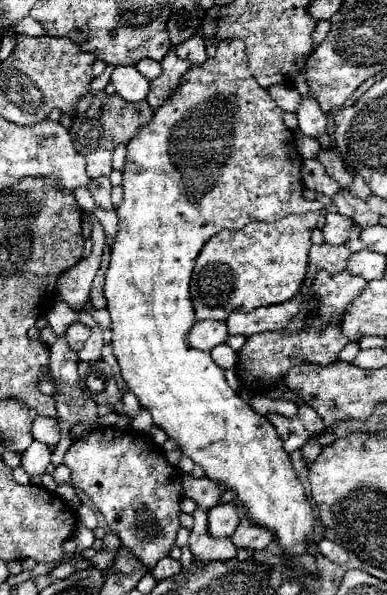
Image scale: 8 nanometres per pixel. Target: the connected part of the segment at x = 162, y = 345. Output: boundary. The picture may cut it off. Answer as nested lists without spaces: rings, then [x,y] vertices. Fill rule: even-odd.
[[[223,40],[217,46],[217,56],[207,60],[203,66],[193,66],[185,78],[183,84],[175,90],[175,96],[171,96],[155,114],[153,120],[139,130],[139,134],[127,144],[127,166],[123,170],[123,202],[117,208],[117,216],[119,216],[119,232],[117,238],[111,246],[111,262],[107,268],[107,278],[105,278],[105,298],[107,298],[107,310],[111,314],[111,330],[113,330],[113,338],[111,338],[111,346],[113,346],[113,354],[119,360],[121,366],[121,376],[127,382],[129,390],[137,396],[137,400],[141,402],[141,406],[145,410],[151,412],[155,426],[159,426],[179,448],[185,456],[189,456],[195,464],[199,464],[205,470],[205,476],[215,480],[219,486],[223,486],[225,490],[235,490],[237,494],[237,506],[243,506],[247,510],[247,516],[253,524],[263,526],[267,530],[273,532],[273,536],[277,538],[281,550],[285,556],[289,556],[289,562],[295,568],[305,570],[307,574],[317,576],[317,560],[315,556],[309,552],[309,544],[311,544],[311,534],[315,530],[317,518],[313,514],[311,502],[307,500],[305,488],[303,484],[297,480],[297,474],[291,466],[289,454],[283,450],[283,442],[279,440],[279,434],[275,432],[273,424],[257,414],[251,404],[247,400],[243,400],[235,390],[231,390],[231,386],[225,380],[223,370],[215,364],[215,360],[211,358],[209,352],[203,350],[195,350],[187,344],[187,334],[191,332],[191,328],[195,326],[195,308],[191,302],[191,294],[189,294],[189,282],[191,282],[191,274],[193,274],[193,266],[195,266],[195,258],[199,256],[203,244],[217,232],[221,232],[223,228],[227,230],[241,230],[243,226],[247,226],[253,220],[263,220],[263,222],[275,222],[281,220],[289,214],[303,214],[303,212],[317,212],[324,209],[323,205],[317,200],[305,200],[303,198],[303,184],[301,184],[301,156],[295,148],[295,136],[293,132],[283,124],[283,110],[275,104],[275,100],[269,96],[269,92],[265,88],[261,88],[251,70],[247,68],[247,60],[245,60],[245,44],[241,44],[239,40]]]

